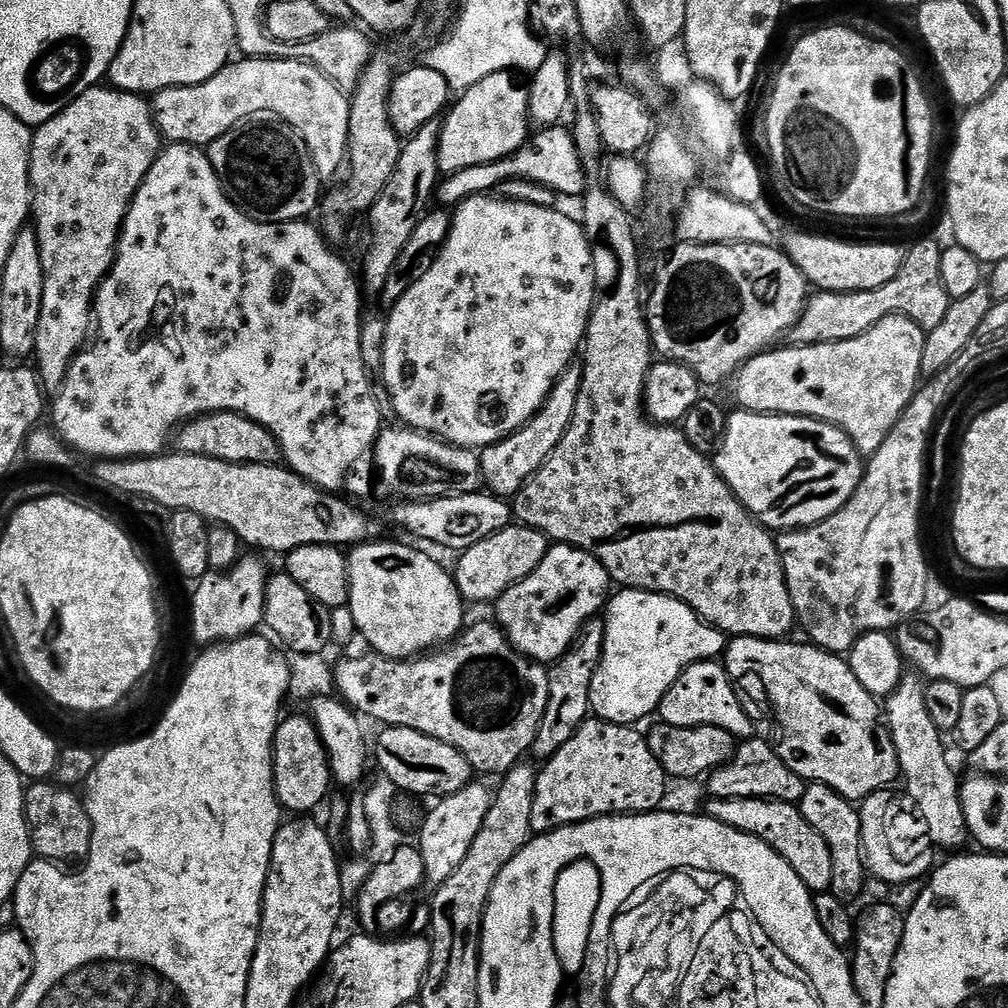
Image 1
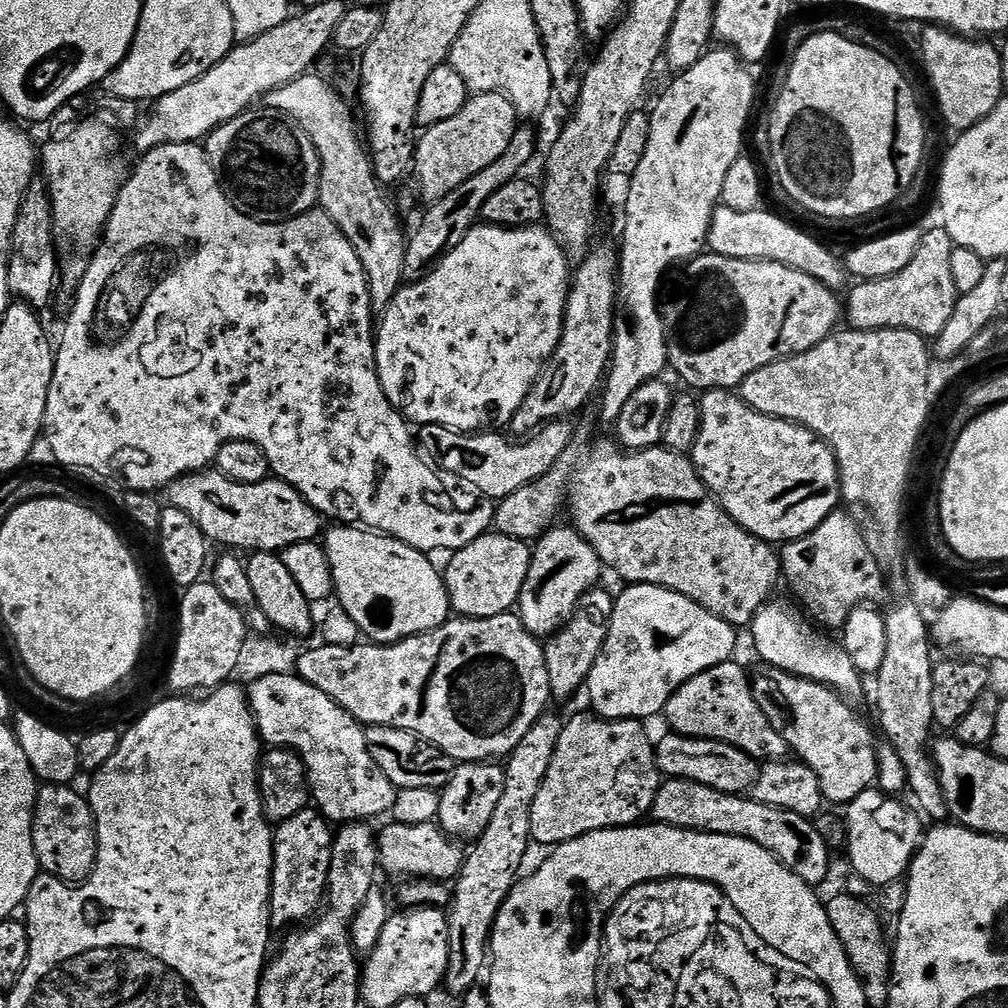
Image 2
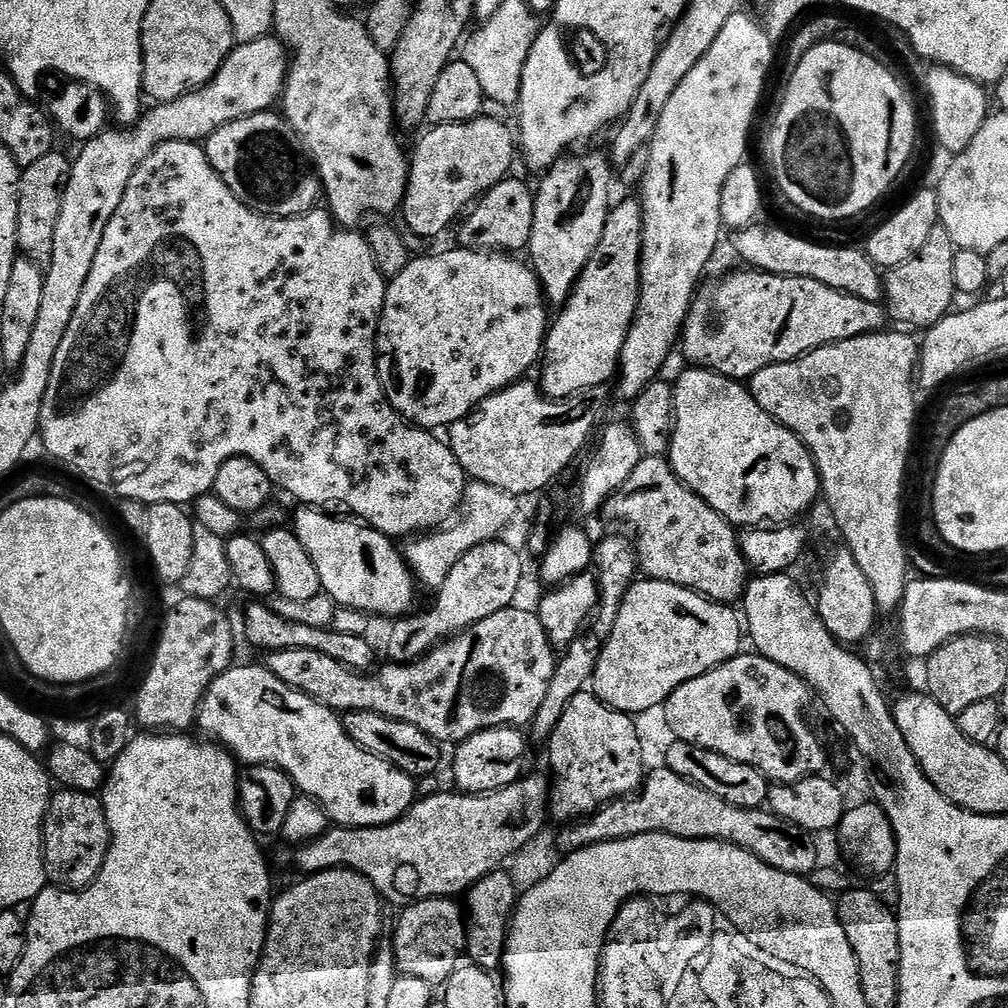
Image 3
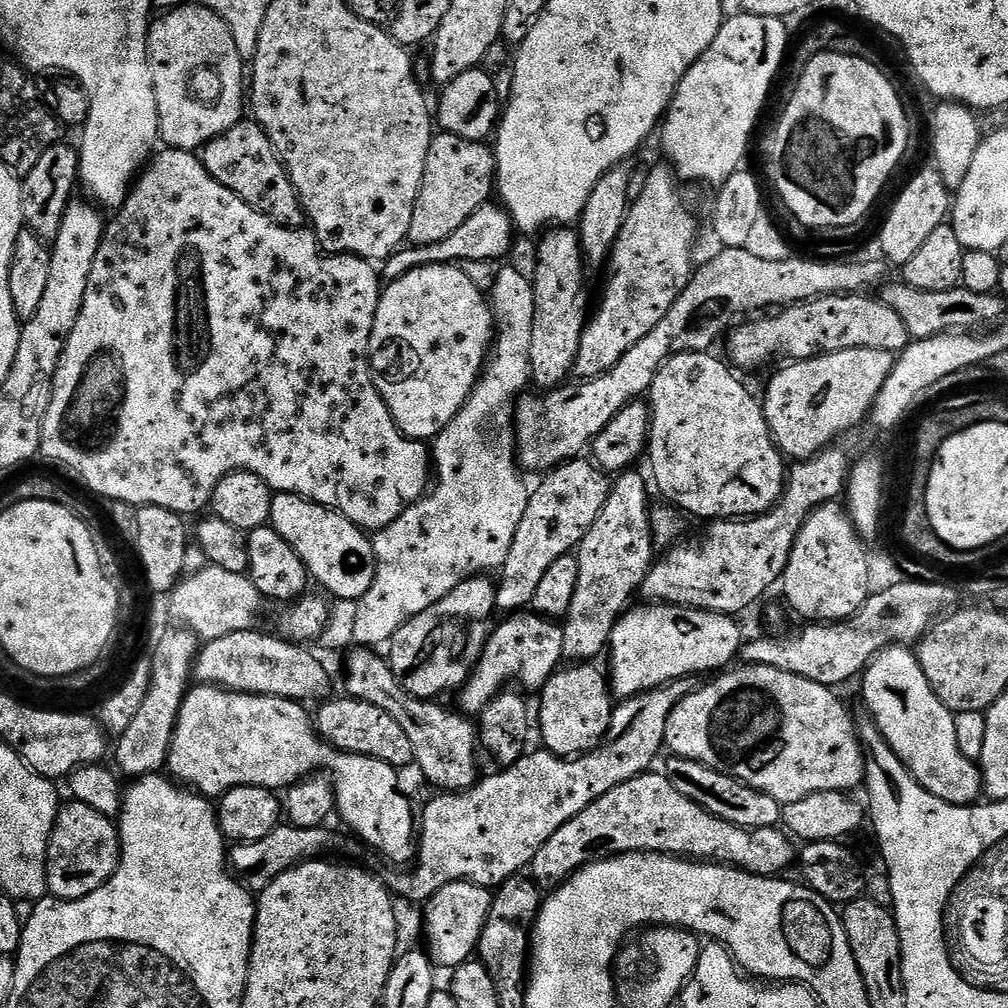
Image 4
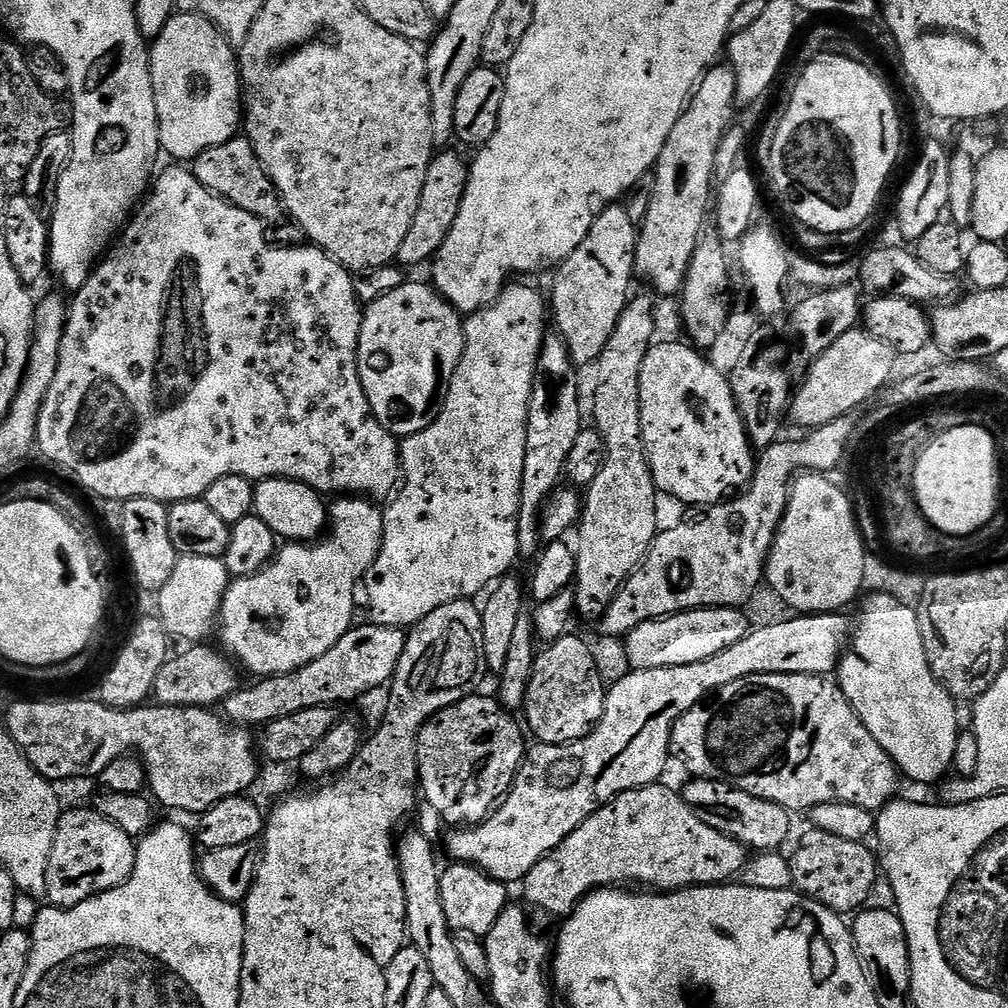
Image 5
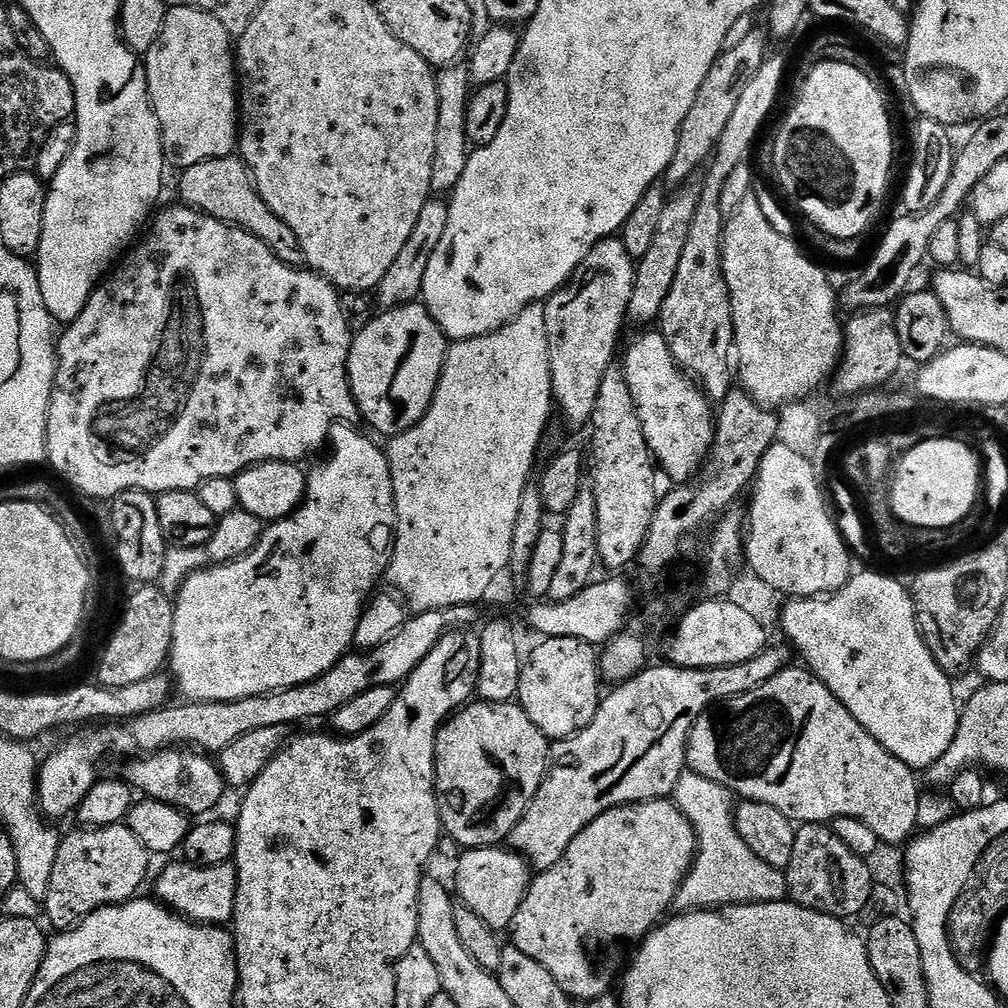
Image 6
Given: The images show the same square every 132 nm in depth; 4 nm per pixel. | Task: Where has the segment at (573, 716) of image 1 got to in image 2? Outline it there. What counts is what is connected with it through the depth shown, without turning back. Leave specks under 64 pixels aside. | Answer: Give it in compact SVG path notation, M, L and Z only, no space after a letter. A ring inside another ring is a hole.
M604 586L594 587L582 594L576 613L554 635L543 641L546 674L550 674L553 701L568 700L579 692L581 695L588 683L590 670L594 670L594 662L598 662L598 654L602 654L606 634L610 634L610 618L614 614L615 605L613 593L608 593Z

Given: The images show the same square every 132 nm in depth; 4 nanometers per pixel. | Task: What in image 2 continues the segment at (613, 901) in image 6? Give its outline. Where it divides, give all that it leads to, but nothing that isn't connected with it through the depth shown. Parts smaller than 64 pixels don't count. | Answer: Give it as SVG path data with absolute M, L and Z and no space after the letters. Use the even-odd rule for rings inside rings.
M668 778L660 785L650 816L655 823L669 824L671 828L746 838L781 860L795 876L802 878L802 882L813 886L819 886L832 868L833 853L809 817L766 806L744 794L729 796L693 780Z

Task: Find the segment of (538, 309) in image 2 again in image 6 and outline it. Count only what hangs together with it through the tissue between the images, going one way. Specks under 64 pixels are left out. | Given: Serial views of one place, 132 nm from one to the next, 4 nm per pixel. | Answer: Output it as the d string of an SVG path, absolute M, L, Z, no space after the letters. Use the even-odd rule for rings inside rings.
M420 302L399 304L396 308L381 311L373 315L362 331L353 335L352 349L348 355L348 381L356 411L362 420L364 416L365 422L373 428L373 433L381 432L384 438L391 438L410 430L410 426L422 419L434 398L449 347L448 337Z

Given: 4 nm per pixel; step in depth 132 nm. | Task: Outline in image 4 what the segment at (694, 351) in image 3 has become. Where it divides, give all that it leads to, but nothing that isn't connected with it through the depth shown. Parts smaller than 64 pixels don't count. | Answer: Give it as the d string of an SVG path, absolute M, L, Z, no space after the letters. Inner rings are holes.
M872 294L817 296L814 300L802 300L798 304L781 307L771 314L745 319L727 333L727 359L740 369L760 368L763 364L770 363L775 356L788 356L784 358L798 361L822 356L825 352L855 348L900 353L910 343L906 322L902 322L898 310L886 306L884 300L868 295Z

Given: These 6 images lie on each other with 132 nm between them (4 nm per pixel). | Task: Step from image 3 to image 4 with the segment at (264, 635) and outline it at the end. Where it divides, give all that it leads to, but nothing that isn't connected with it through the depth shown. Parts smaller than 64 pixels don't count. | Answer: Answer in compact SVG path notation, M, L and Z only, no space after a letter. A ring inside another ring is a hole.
M352 646L347 649L344 660L344 672L348 677L344 680L343 691L347 695L354 697L362 702L374 702L378 710L386 710L398 726L410 737L410 746L414 746L414 764L420 767L420 772L436 787L436 790L444 792L463 792L464 789L472 787L478 779L476 773L476 752L478 753L478 728L475 723L472 724L467 715L459 710L451 712L448 708L443 708L440 702L435 699L423 700L414 694L410 694L398 682L398 678L392 673L392 665L388 663L383 655L380 656L375 647L372 646Z

